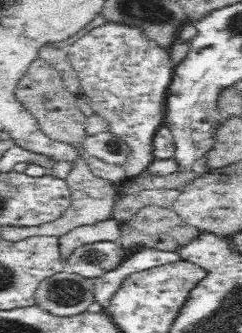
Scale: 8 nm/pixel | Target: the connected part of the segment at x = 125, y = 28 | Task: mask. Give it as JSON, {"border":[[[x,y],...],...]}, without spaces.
{"border":[[[122,21],[107,23],[89,30],[85,35],[76,39],[64,49],[68,60],[79,78],[80,86],[77,97],[82,98],[95,113],[110,121],[110,131],[120,135],[130,145],[130,156],[126,164],[126,177],[136,178],[145,172],[154,160],[152,152],[152,137],[164,124],[168,88],[174,76],[175,66],[170,59],[170,48],[150,39],[146,31],[136,25]]]}

